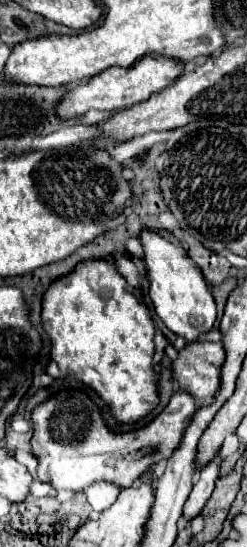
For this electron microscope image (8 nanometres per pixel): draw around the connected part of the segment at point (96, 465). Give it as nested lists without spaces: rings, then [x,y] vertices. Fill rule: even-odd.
[[[62,390],[58,396],[38,404],[32,412],[34,436],[32,436],[32,452],[38,458],[38,478],[50,480],[56,490],[82,490],[84,486],[108,480],[118,486],[132,486],[148,468],[166,460],[176,446],[180,446],[180,438],[184,436],[184,426],[196,414],[196,400],[178,390],[170,398],[168,406],[154,418],[150,424],[132,430],[132,432],[114,432],[104,424],[104,418],[98,406],[84,392]],[[142,448],[152,448],[154,452],[144,458],[128,458],[128,454],[136,454]]]

